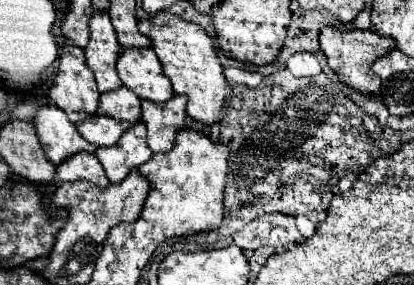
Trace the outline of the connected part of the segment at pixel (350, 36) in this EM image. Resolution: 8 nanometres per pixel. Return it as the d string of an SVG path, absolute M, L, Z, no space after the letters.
M325 26L319 34L319 44L321 52L325 54L331 70L339 76L339 80L353 90L365 94L365 96L379 96L381 92L381 78L377 78L371 70L373 62L379 60L379 56L385 56L395 48L393 38L387 36L377 36L375 32L363 32L363 30L345 30L343 26L333 28Z

